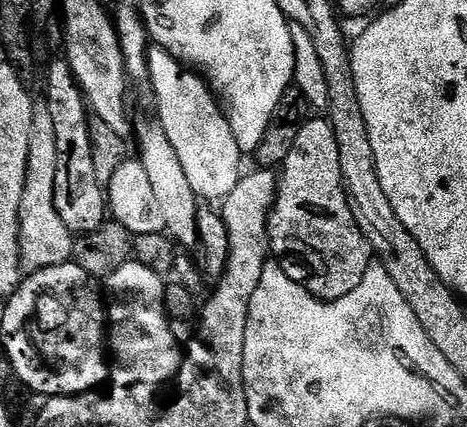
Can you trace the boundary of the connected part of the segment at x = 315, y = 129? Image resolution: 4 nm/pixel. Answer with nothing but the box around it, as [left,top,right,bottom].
[269,118,371,301]

